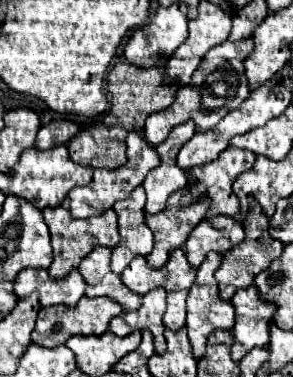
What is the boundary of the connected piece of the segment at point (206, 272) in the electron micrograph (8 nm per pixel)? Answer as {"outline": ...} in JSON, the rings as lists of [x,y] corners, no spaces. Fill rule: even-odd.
{"outline":[[[210,251],[204,259],[204,263],[198,267],[198,275],[196,281],[190,289],[188,295],[188,319],[186,319],[186,327],[188,327],[188,337],[194,349],[194,357],[200,359],[204,355],[206,349],[206,339],[212,331],[216,329],[232,329],[234,327],[234,305],[230,305],[230,301],[222,301],[222,297],[218,297],[218,285],[214,279],[214,271],[222,265],[222,255]]]}

